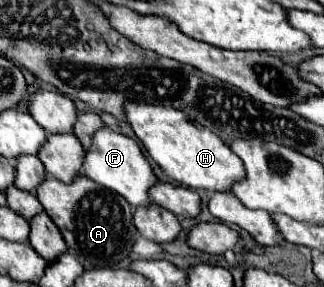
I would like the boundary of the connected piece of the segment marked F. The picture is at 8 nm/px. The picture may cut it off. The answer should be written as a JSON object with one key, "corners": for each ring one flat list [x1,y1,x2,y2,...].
{"corners":[[109,128,97,130,93,134,91,146,85,150,81,170,93,182,121,194,131,206,147,206,151,202,151,198,147,196,147,190,151,188,151,184,157,182,157,176,153,174,153,168,143,156,137,142,119,132,113,132]]}

